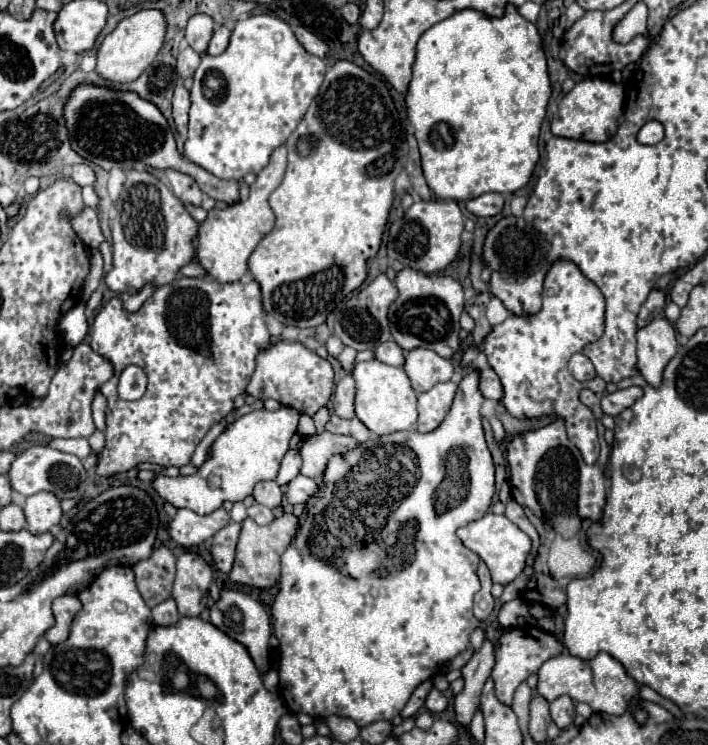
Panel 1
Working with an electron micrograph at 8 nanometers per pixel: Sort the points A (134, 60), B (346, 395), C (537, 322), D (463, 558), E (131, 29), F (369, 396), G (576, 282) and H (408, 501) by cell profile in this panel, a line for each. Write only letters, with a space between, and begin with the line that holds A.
A E
B
C G
D H
F

